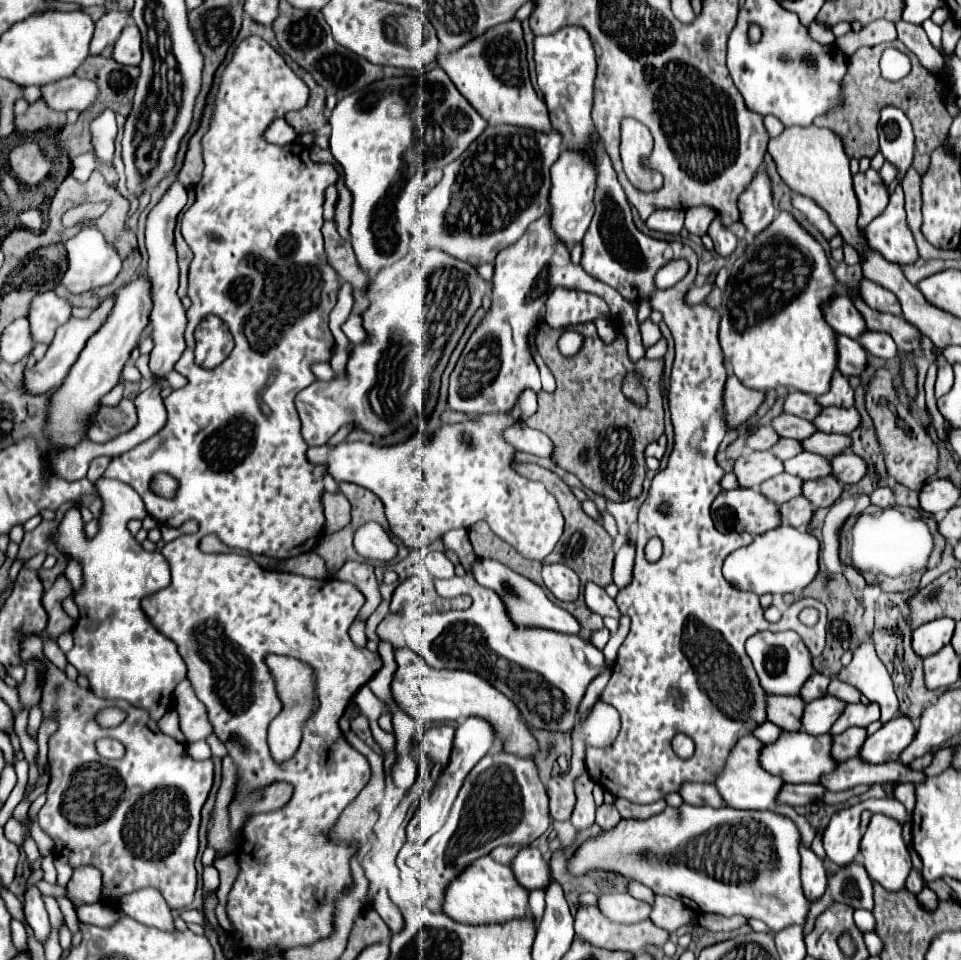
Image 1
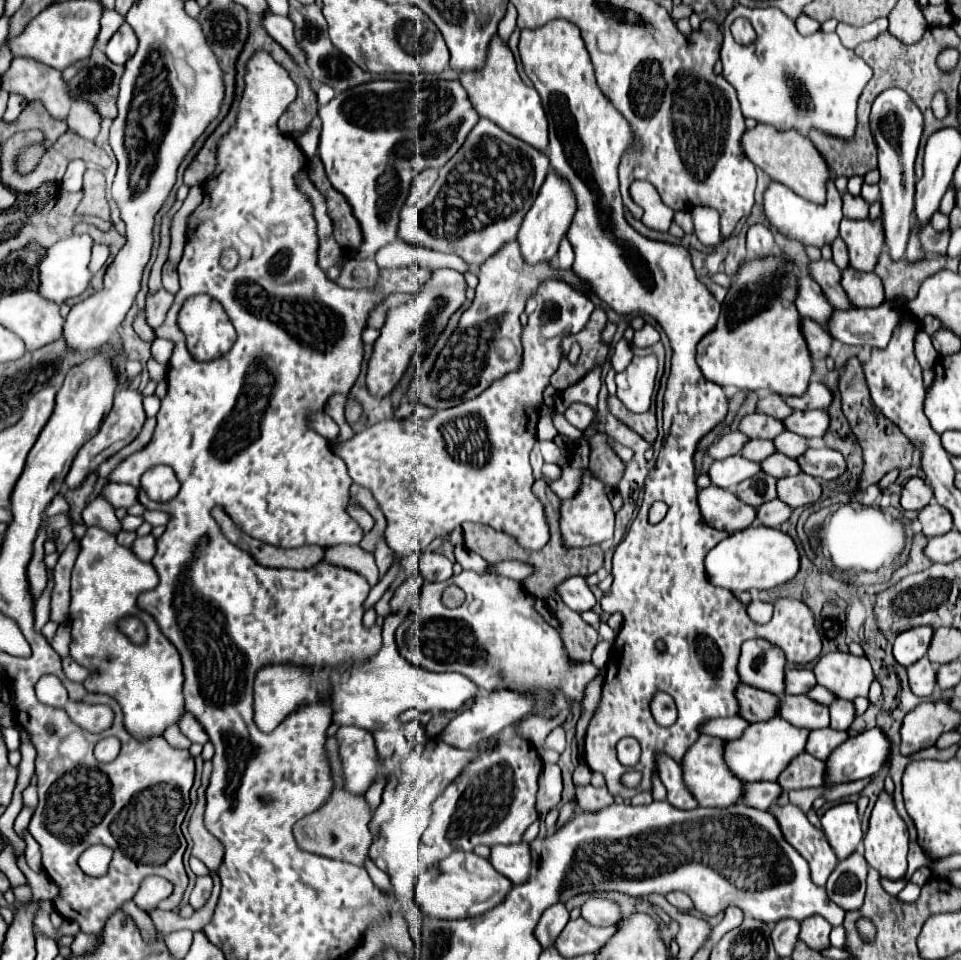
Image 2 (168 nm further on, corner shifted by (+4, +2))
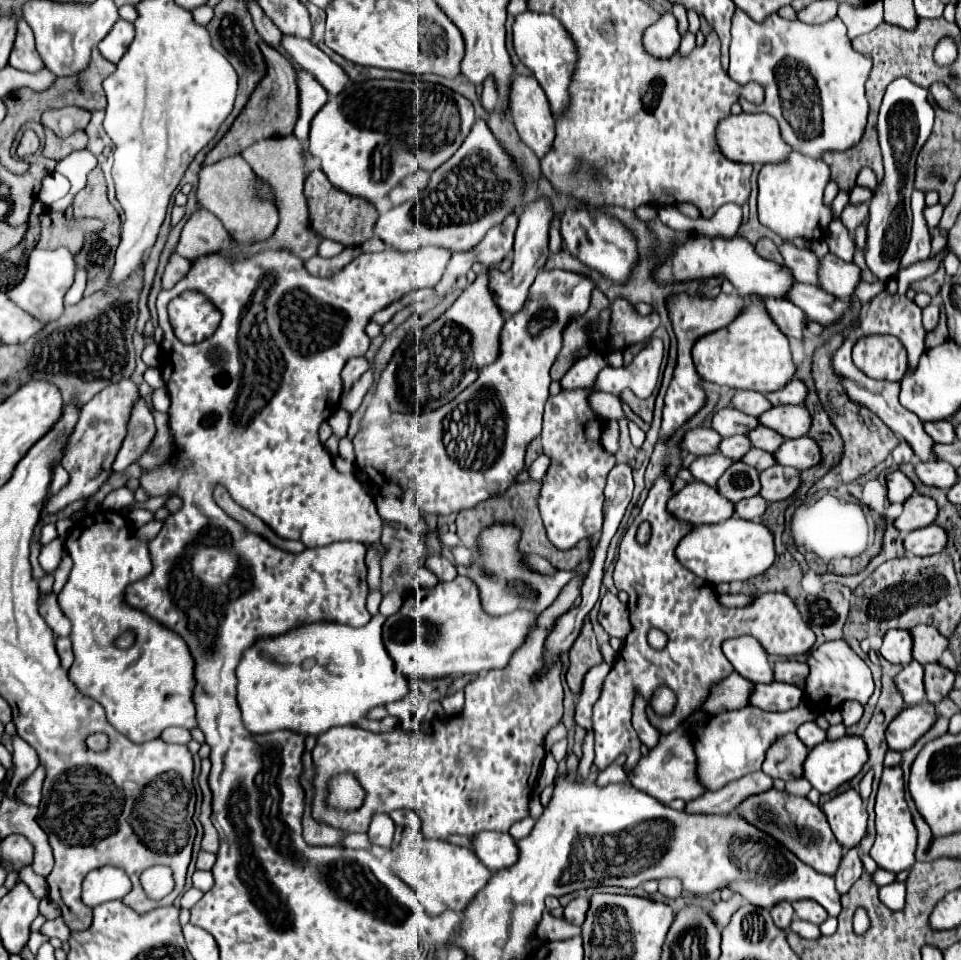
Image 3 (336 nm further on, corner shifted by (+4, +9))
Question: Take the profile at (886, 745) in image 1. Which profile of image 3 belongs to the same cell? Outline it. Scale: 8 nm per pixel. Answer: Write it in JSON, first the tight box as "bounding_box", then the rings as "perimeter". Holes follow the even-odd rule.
{"bounding_box":[805,736,869,794],"perimeter":[[[843,736],[815,746],[805,760],[805,778],[819,794],[829,794],[855,778],[869,760],[863,736]]]}

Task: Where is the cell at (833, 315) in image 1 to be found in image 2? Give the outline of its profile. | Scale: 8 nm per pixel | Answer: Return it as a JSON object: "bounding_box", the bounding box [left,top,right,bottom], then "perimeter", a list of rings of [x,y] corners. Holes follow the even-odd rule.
{"bounding_box":[795,275,833,325],"perimeter":[[[799,275],[795,305],[801,317],[809,317],[821,325],[825,325],[829,315],[833,313],[833,307],[827,303],[821,287],[809,275]]]}

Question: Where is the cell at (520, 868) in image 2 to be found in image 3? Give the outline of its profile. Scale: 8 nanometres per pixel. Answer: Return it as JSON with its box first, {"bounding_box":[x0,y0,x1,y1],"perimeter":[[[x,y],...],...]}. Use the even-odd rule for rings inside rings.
{"bounding_box":[473,832,519,872],"perimeter":[[[479,832],[473,836],[473,852],[491,872],[509,868],[519,858],[515,838],[501,832]]]}

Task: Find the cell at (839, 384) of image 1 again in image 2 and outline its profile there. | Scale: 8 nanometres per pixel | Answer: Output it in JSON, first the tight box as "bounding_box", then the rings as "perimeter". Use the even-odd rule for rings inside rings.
{"bounding_box":[785,381,831,411],"perimeter":[[[811,381],[805,395],[785,397],[785,403],[789,403],[789,407],[801,409],[801,411],[805,411],[805,409],[827,409],[831,403],[831,393],[823,383]]]}

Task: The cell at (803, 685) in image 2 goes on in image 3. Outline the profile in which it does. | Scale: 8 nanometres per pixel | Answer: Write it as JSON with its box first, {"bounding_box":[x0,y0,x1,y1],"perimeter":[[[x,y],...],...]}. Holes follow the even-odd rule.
{"bounding_box":[775,660,809,688],"perimeter":[[[779,660],[775,662],[775,680],[779,682],[787,682],[793,684],[797,688],[805,688],[807,676],[809,676],[809,666],[797,660]]]}

